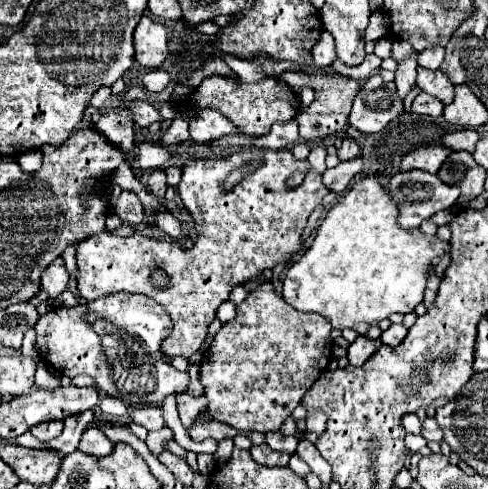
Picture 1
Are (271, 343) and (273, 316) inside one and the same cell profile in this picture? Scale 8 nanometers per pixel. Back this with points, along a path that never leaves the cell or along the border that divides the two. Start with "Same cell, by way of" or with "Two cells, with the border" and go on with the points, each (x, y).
Same cell, by way of (277, 330)

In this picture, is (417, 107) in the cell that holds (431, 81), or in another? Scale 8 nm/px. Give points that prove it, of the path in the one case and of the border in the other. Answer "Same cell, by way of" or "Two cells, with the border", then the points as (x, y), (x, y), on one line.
Two cells, with the border (422, 92), (428, 93), (429, 95), (436, 97), (437, 99), (439, 99), (439, 101), (441, 101), (441, 103), (443, 103), (444, 106)

